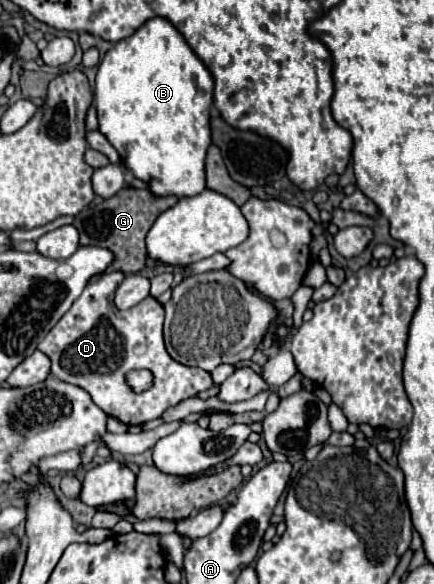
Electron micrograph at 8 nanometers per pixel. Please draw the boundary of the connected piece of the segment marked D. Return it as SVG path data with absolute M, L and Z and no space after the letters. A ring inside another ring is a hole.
M112 271L86 285L82 295L48 331L38 349L50 357L54 377L86 389L104 413L130 427L158 419L170 407L176 407L188 397L196 397L214 383L208 371L180 365L168 355L162 337L164 307L154 297L146 297L128 311L116 309L114 291L122 281L124 273ZM132 369L150 369L154 373L152 389L134 393L126 385L126 373Z

